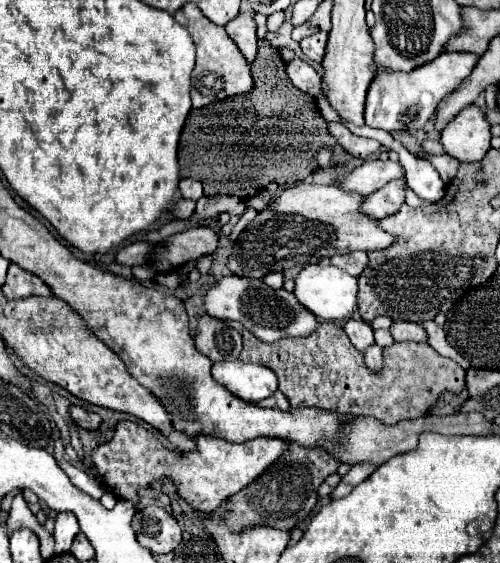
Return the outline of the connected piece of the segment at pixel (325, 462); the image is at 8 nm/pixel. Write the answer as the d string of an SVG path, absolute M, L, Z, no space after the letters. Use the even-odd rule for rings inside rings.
M290 442L288 452L284 458L278 460L260 480L254 480L248 484L248 488L242 488L234 498L228 500L230 512L226 516L228 524L234 532L240 532L246 526L252 524L266 524L280 530L292 530L298 526L314 508L316 504L316 490L322 484L322 480L336 472L340 464L336 464L334 458L330 458L322 448L300 448L298 444Z

